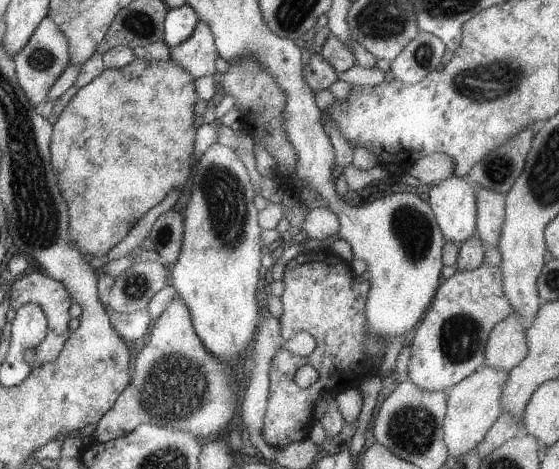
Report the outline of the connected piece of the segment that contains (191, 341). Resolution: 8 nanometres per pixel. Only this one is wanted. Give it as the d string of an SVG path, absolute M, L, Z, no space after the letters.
M176 295L155 319L147 345L135 357L129 383L109 411L98 419L91 441L105 443L124 436L138 425L151 424L189 431L205 442L226 426L238 399L233 369L202 346L187 306Z

